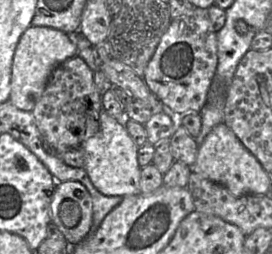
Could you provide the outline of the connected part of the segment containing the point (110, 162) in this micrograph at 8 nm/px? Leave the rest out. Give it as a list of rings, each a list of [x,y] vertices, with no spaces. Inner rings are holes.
[[[103,110],[99,116],[99,131],[91,137],[85,139],[82,144],[85,152],[85,171],[89,175],[93,185],[107,196],[127,196],[141,194],[140,178],[141,166],[138,163],[139,147],[134,143],[125,126],[111,117]]]

